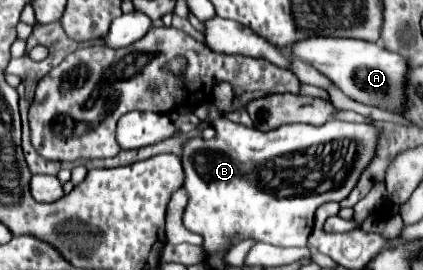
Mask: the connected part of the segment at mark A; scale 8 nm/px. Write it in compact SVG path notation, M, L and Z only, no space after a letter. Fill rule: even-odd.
M308 37L288 45L288 49L292 55L318 69L340 91L344 91L348 97L360 103L390 111L402 111L406 105L404 87L402 87L406 73L406 59L400 57L398 53L390 53L380 43L342 39L342 37Z

